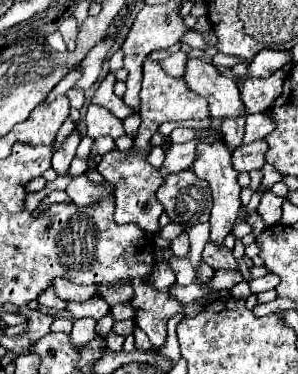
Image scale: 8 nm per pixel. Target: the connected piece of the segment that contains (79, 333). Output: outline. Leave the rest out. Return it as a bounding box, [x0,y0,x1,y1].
[71,318,95,346]

